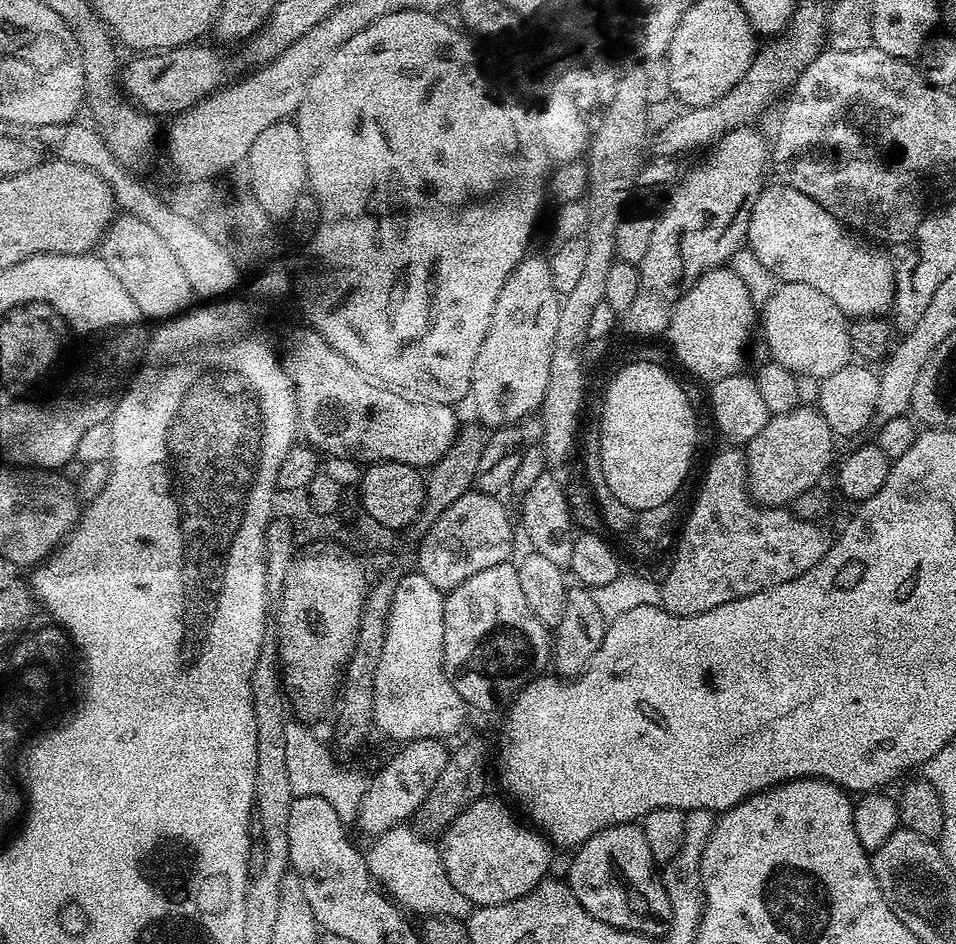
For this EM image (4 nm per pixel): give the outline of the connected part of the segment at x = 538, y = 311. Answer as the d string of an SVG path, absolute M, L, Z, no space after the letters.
M529 254L525 256L519 266L506 278L506 282L498 294L498 302L494 306L494 314L490 318L490 330L486 330L486 342L482 342L482 350L478 350L478 358L474 361L470 401L472 400L473 406L476 407L477 414L480 415L478 420L481 425L487 426L492 430L505 428L507 424L516 424L519 420L525 420L526 417L533 415L533 413L541 407L543 396L546 394L547 382L549 381L550 360L554 353L554 340L558 329L561 299L561 293L554 290L554 280L550 278L550 266L548 265L547 255L542 254L542 256L535 256L535 254Z

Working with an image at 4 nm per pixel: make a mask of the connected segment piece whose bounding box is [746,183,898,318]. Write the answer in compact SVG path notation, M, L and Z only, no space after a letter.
M780 184L773 188L765 187L754 202L750 214L746 244L757 256L758 262L768 268L777 281L795 282L822 290L822 294L826 294L826 298L830 298L834 306L838 306L838 310L842 310L849 318L883 317L884 311L893 307L898 287L891 262L882 253L875 252L880 250L869 246L859 235L853 234L826 210L822 210L814 198L806 198L806 194Z

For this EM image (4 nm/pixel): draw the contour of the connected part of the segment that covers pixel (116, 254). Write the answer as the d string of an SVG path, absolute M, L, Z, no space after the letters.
M129 214L117 215L98 245L98 255L106 262L106 266L110 266L114 278L118 278L122 286L126 286L126 291L130 293L130 298L134 298L134 306L138 306L141 317L148 319L149 316L150 319L156 320L155 322L167 322L173 316L180 315L193 303L191 300L194 300L194 293L181 263L178 262L177 255L173 253L169 243L142 218Z

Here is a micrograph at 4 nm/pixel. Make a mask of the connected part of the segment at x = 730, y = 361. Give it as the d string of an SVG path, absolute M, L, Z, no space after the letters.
M721 266L711 268L706 274L702 274L698 282L694 282L694 286L690 286L688 293L676 303L666 336L667 339L672 339L672 348L676 351L677 358L694 375L701 376L696 378L701 381L715 382L727 376L735 376L743 369L740 367L744 364L744 351L752 340L752 327L755 324L757 327L758 304L752 300L746 283L738 278L738 274L732 272L731 267Z

